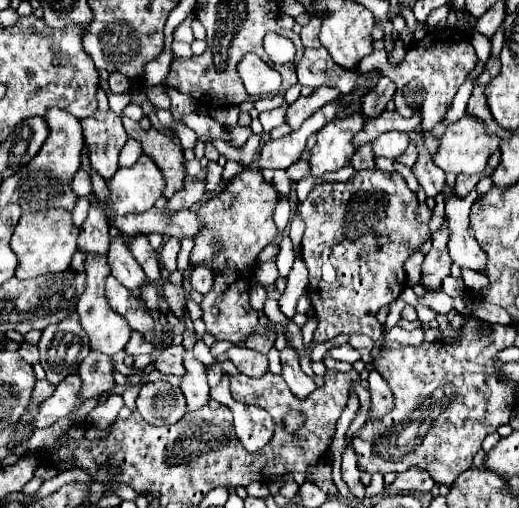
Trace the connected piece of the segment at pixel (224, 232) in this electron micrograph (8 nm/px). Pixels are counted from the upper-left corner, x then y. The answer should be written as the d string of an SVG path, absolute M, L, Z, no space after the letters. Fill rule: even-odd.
M248 169L236 175L236 179L232 179L232 183L228 183L218 195L208 199L206 203L200 203L198 217L202 229L194 237L190 263L204 265L214 273L214 285L204 295L200 307L206 331L212 333L218 341L230 341L232 345L248 345L258 351L268 351L276 341L274 333L268 333L266 337L258 337L254 333L258 325L270 321L264 317L264 313L254 311L248 301L250 283L254 279L254 267L258 265L258 255L278 235L278 227L272 219L276 201L278 201L276 189L264 181L258 169ZM214 237L220 243L218 253L210 253L214 251ZM244 337L248 337L246 343L242 343Z

